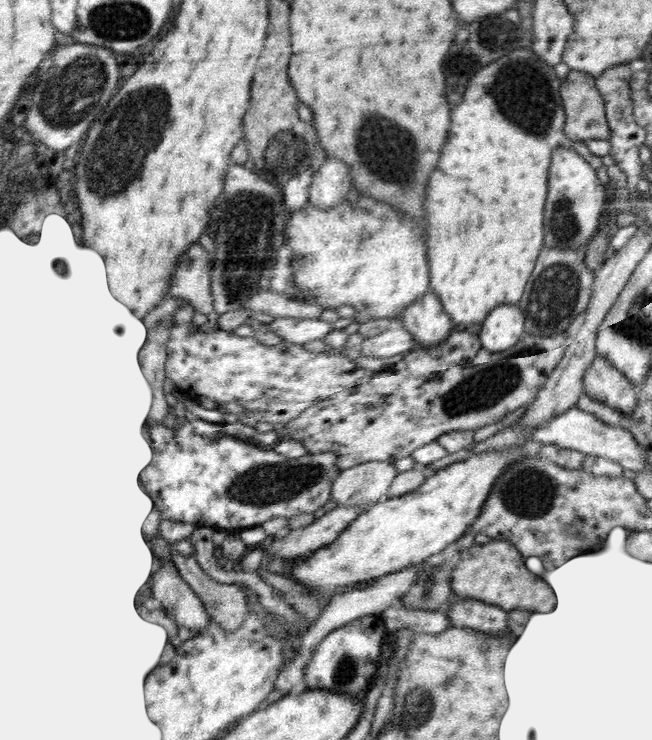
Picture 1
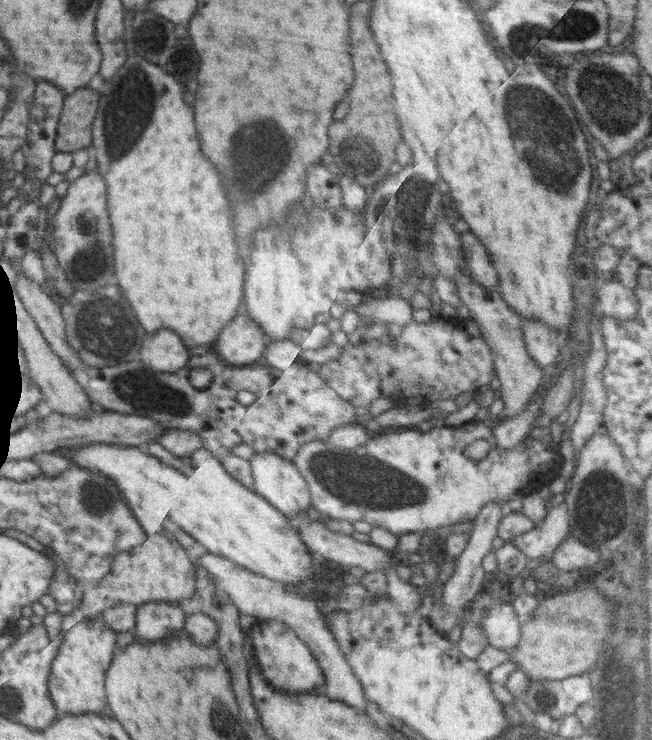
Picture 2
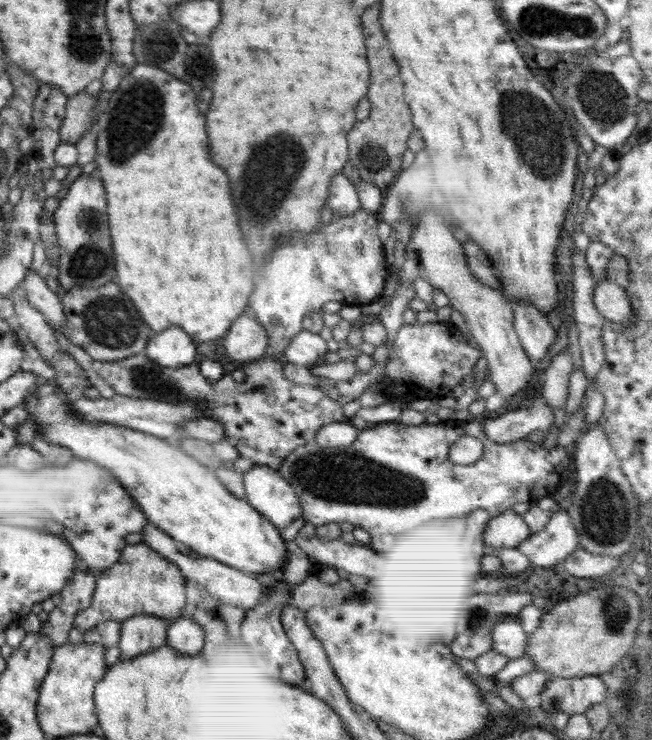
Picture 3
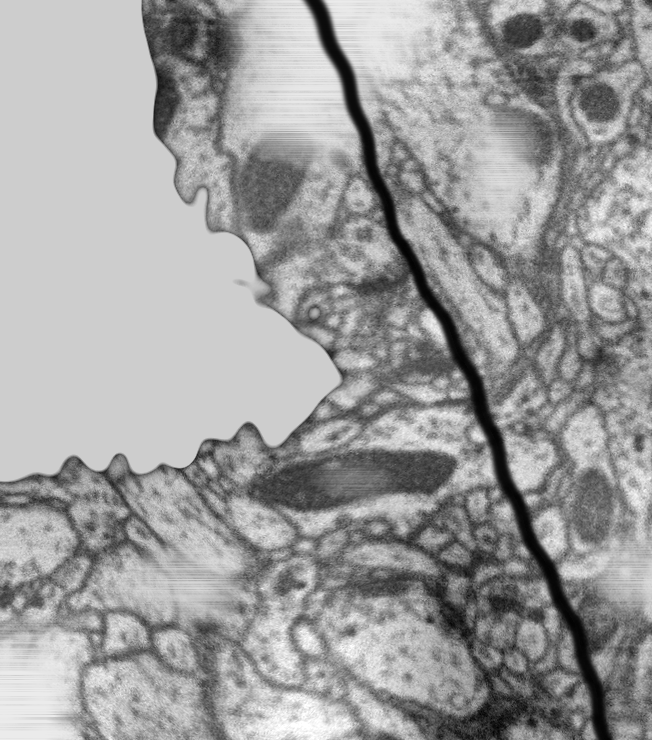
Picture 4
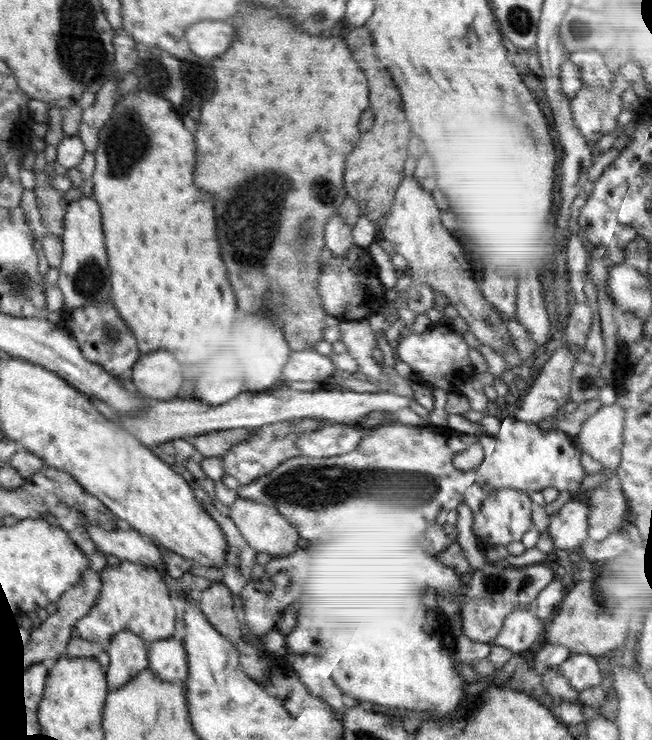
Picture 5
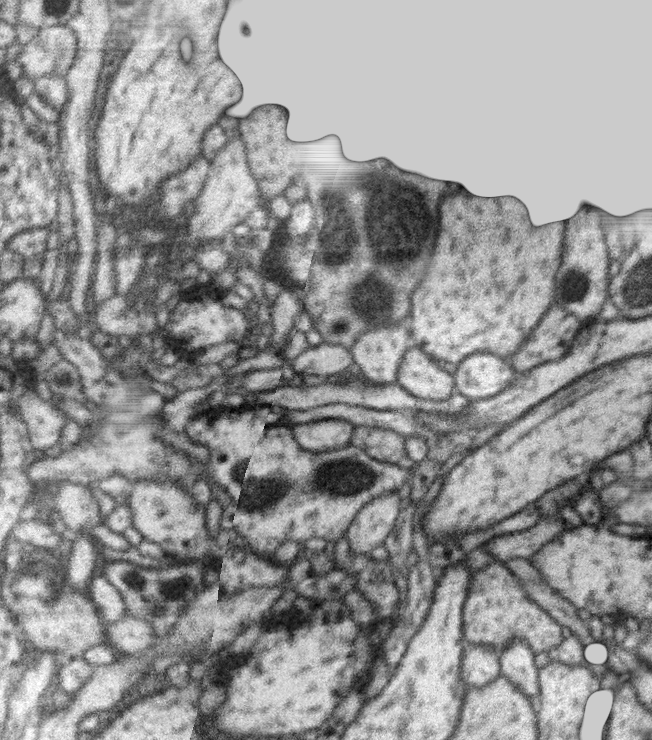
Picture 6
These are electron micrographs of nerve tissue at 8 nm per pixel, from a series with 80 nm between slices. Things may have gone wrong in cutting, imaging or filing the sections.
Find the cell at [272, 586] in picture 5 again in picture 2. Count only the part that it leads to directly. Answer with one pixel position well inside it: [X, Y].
[287, 663]

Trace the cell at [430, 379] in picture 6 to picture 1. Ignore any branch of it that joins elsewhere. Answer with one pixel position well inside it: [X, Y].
[424, 316]

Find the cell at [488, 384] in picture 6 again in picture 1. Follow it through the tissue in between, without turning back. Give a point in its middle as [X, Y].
[505, 327]

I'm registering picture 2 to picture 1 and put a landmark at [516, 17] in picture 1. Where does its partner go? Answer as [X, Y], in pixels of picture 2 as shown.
[137, 18]

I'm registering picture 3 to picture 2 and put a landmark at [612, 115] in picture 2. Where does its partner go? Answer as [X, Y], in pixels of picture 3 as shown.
[603, 115]

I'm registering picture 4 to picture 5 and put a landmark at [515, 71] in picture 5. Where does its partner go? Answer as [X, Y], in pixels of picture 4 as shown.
[512, 78]

